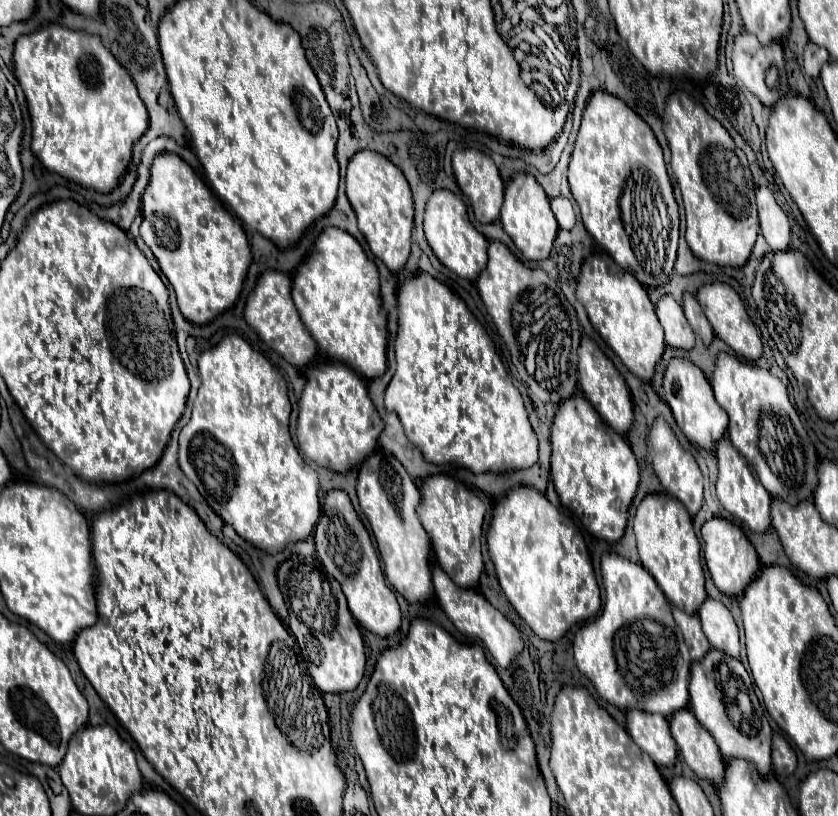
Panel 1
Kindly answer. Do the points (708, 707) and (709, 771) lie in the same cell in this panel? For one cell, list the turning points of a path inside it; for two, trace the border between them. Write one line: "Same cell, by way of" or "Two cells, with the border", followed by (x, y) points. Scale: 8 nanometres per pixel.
Two cells, with the border (689, 708), (693, 716), (712, 734), (712, 737), (714, 737), (718, 744), (722, 757), (727, 762)

